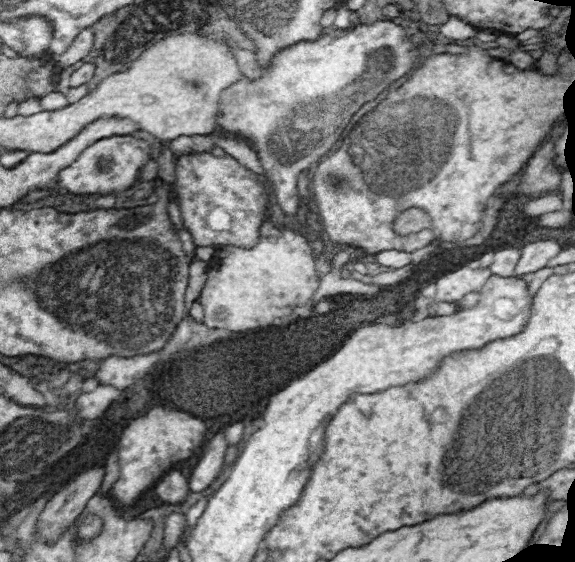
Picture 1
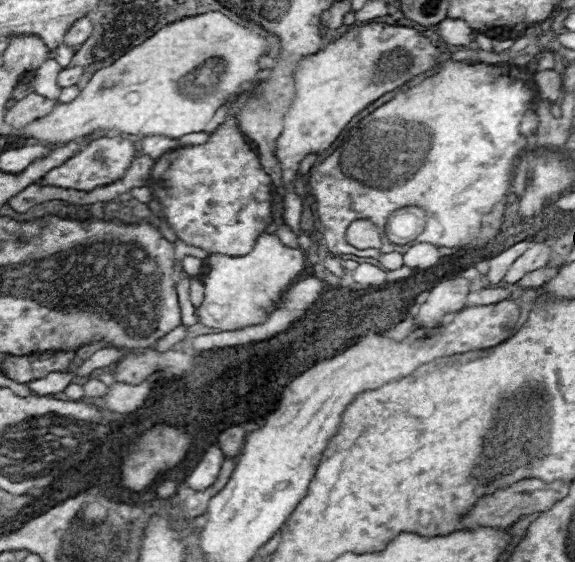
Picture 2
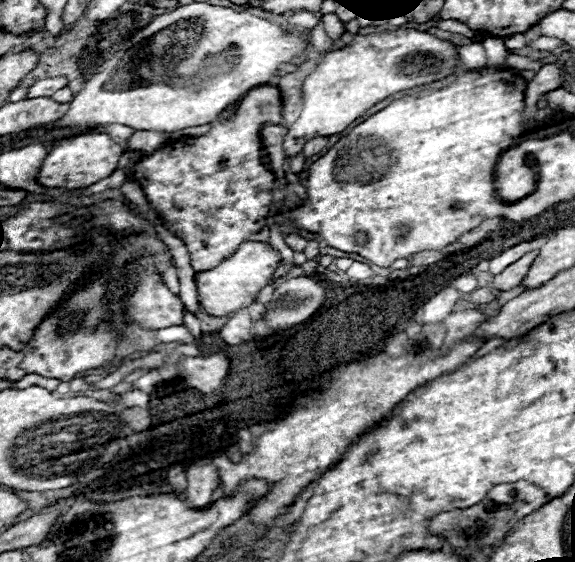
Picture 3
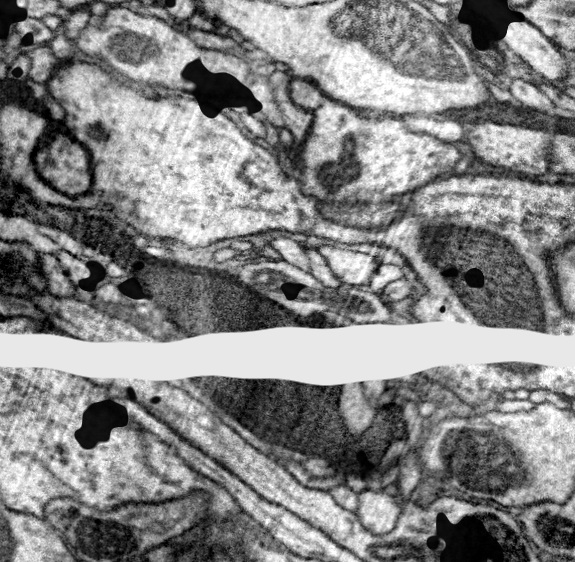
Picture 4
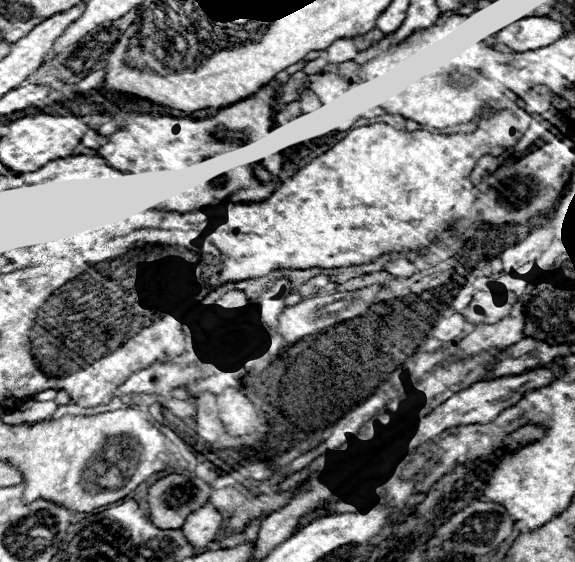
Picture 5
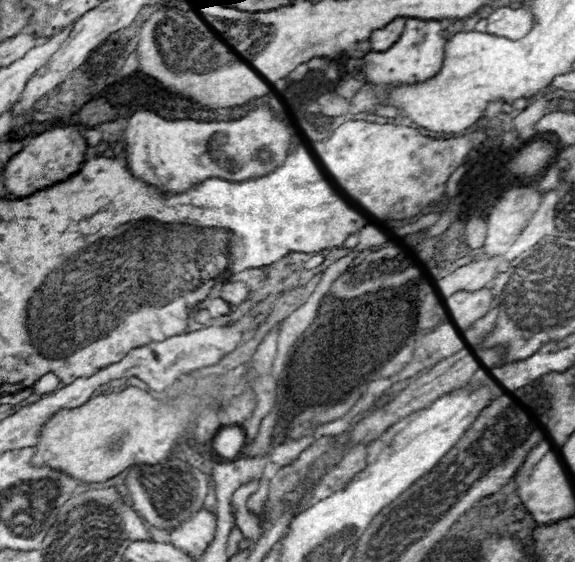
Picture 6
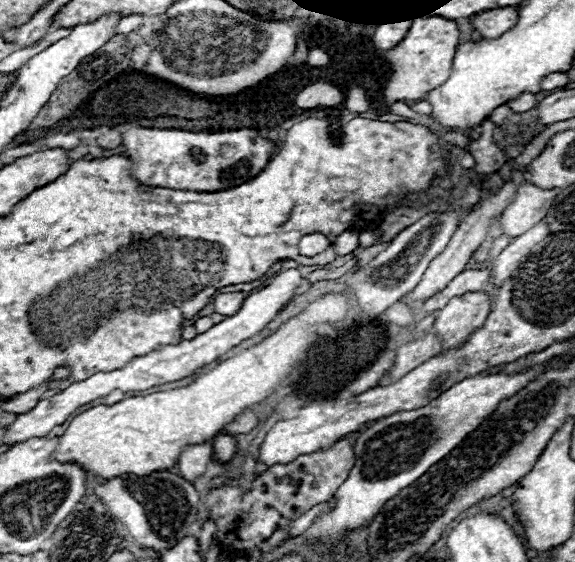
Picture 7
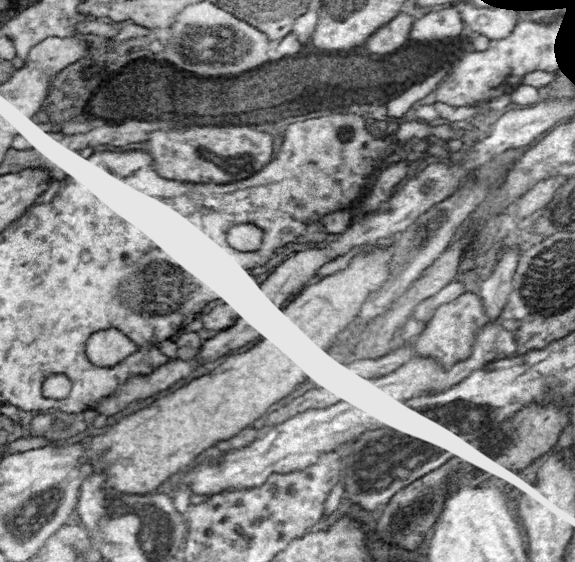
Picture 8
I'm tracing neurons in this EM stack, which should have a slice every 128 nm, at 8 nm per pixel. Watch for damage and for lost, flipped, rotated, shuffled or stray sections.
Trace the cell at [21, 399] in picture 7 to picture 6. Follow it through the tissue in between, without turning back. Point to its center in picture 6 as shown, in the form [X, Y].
[49, 383]

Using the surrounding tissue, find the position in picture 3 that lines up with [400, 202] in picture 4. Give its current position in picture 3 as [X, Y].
[174, 208]

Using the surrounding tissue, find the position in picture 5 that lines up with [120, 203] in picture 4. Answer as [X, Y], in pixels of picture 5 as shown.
[463, 230]

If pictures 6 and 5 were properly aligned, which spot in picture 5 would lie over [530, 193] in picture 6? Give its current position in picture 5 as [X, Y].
[546, 203]

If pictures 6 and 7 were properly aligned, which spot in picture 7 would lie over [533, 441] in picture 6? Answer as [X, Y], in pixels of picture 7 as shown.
[520, 450]

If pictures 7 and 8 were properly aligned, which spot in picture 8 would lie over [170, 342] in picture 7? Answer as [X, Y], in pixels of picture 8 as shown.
[162, 354]

